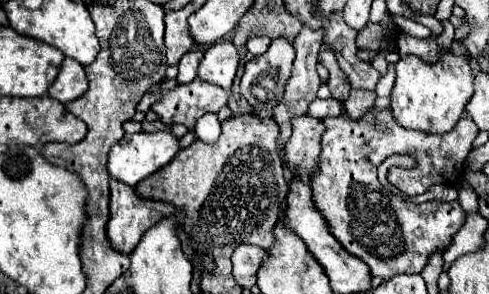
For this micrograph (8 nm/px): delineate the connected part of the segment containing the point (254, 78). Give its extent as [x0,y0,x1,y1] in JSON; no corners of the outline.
[241,37,295,115]

